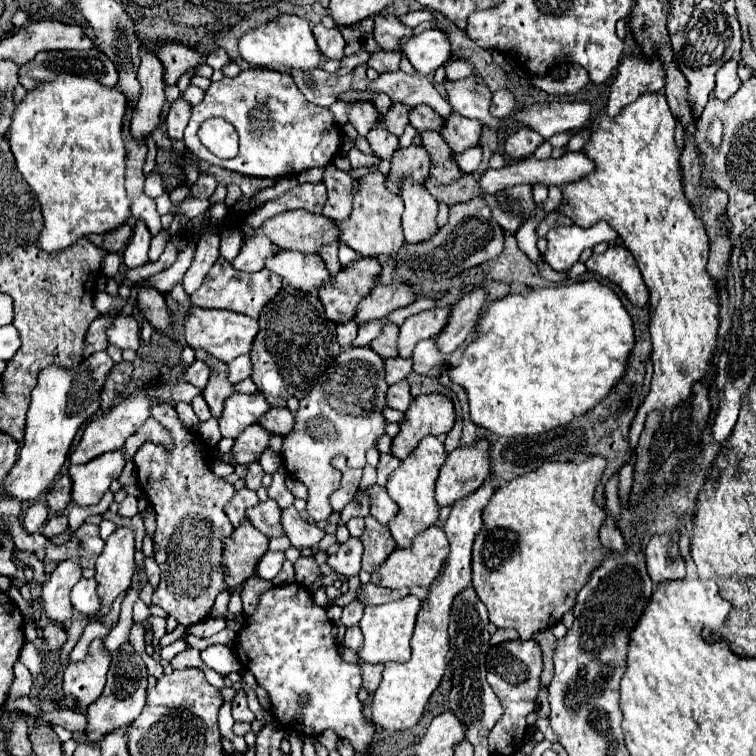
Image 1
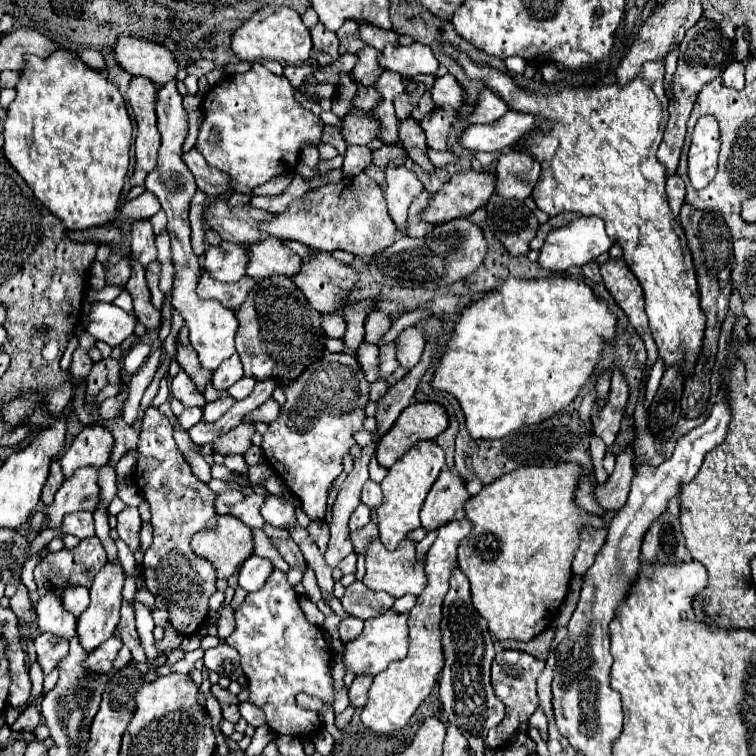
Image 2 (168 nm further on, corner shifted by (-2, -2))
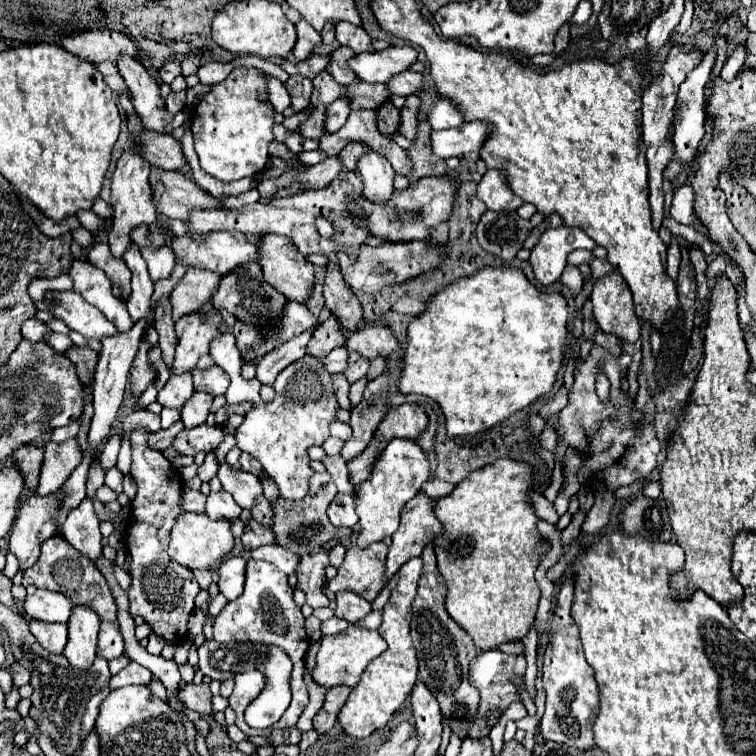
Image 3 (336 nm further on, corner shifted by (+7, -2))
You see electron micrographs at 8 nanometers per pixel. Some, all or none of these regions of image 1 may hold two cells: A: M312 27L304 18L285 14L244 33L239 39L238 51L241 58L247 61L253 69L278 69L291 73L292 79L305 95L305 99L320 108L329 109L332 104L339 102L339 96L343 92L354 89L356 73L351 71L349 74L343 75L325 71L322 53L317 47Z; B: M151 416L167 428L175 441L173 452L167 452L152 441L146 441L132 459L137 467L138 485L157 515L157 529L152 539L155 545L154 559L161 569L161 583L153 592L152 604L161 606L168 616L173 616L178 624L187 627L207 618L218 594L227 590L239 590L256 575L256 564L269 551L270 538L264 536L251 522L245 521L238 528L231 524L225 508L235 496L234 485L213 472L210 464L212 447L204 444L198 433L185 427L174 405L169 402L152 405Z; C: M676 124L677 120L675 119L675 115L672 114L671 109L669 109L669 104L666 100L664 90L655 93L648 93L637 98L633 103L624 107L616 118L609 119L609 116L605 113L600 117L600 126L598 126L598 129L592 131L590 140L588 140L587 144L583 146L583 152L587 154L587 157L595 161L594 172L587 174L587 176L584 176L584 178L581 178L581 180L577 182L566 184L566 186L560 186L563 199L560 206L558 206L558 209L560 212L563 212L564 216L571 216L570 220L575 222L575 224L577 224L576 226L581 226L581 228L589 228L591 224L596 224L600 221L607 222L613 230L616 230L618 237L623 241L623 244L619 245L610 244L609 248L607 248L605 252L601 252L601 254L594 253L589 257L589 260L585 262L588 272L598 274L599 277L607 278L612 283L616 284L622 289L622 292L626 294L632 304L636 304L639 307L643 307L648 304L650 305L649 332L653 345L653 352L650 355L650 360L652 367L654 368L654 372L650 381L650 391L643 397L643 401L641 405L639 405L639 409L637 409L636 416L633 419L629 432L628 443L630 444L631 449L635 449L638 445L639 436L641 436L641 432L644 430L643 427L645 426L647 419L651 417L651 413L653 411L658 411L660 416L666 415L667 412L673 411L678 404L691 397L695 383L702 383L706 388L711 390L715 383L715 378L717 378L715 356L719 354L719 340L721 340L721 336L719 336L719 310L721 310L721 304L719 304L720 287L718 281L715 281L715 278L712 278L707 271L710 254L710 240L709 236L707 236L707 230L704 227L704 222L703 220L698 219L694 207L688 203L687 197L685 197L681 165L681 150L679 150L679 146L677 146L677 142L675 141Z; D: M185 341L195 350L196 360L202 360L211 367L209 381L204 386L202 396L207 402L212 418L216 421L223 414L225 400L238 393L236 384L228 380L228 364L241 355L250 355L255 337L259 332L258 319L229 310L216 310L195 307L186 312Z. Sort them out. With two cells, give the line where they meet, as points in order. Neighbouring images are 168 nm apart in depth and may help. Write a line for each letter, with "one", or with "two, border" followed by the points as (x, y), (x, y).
A: two, border (322, 66), (320, 65), (310, 70), (294, 68), (289, 72)
B: two, border (235, 528), (223, 541), (222, 548), (224, 579), (231, 589)
C: two, border (623, 244), (634, 258), (648, 289), (649, 303)
D: two, border (195, 350), (197, 348), (203, 349), (227, 365)

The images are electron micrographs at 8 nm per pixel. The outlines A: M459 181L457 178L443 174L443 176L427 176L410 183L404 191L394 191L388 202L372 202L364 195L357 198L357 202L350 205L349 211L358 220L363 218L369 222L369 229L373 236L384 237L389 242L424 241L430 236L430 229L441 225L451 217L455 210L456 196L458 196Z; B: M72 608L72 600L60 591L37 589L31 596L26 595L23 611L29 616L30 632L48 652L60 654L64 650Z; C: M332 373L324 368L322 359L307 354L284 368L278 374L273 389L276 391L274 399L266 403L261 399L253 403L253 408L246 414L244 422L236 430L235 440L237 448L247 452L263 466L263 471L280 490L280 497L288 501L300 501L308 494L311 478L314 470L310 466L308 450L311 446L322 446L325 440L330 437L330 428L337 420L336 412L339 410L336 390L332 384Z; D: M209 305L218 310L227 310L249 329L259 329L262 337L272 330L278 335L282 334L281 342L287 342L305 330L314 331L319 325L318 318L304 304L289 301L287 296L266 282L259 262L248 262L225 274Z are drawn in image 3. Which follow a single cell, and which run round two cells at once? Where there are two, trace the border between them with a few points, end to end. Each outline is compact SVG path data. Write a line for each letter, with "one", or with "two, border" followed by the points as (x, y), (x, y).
A: one
B: two, border (29, 619), (34, 617), (44, 621), (66, 623)
C: one
D: two, border (289, 301), (282, 314), (282, 320), (277, 332)

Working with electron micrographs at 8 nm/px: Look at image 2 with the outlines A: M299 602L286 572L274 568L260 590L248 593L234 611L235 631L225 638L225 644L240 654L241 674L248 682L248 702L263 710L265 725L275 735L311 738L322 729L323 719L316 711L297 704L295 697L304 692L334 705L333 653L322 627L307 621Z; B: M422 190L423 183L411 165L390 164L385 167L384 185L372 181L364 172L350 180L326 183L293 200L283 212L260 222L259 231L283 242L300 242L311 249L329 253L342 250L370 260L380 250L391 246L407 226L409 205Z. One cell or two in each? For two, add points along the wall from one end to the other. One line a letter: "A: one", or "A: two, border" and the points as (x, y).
A: one
B: two, border (382, 185), (381, 190), (386, 202), (388, 215), (400, 230)

